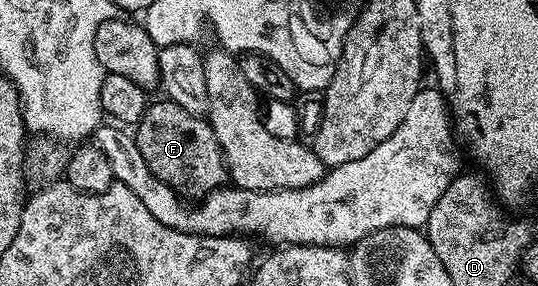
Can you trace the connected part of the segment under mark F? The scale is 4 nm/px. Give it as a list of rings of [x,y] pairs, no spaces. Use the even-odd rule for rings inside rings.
[[[161,101],[147,105],[144,116],[136,123],[138,131],[133,132],[132,139],[156,178],[173,188],[183,186],[192,200],[202,200],[209,191],[222,188],[228,178],[220,144],[205,117],[184,112],[175,102]]]

